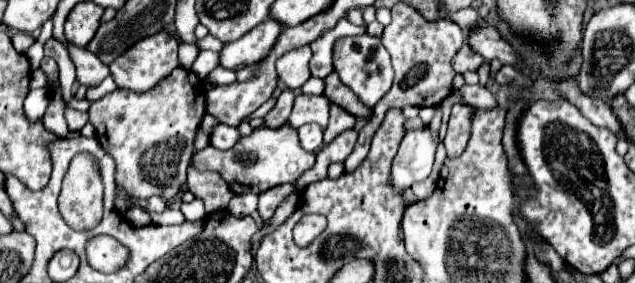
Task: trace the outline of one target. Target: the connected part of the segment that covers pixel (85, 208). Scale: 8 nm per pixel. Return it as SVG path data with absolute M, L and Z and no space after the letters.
M86 153L76 155L70 163L70 169L68 169L66 177L64 177L62 193L60 193L60 199L58 199L60 213L62 213L64 221L66 221L72 229L76 229L76 231L94 229L103 216L102 198L102 177L100 177L100 171L98 171L95 158Z

